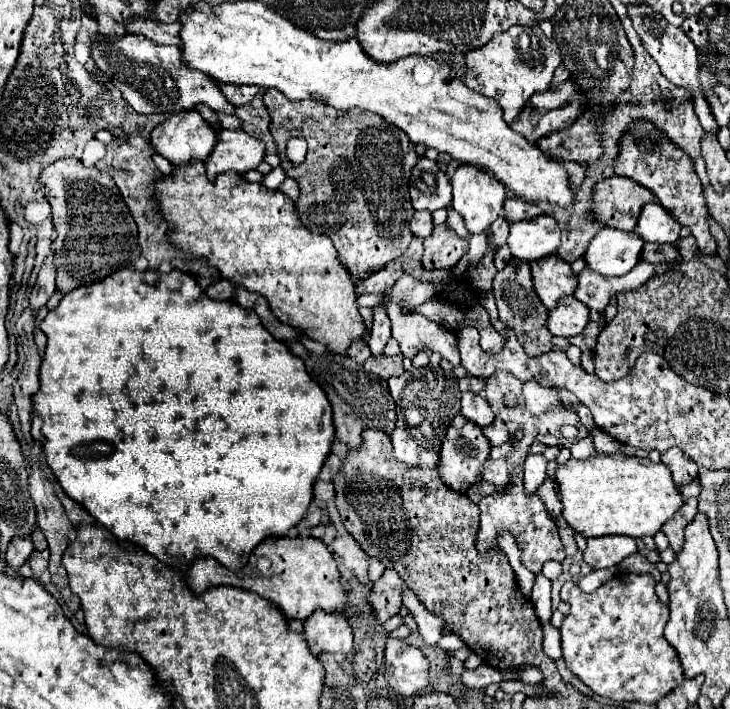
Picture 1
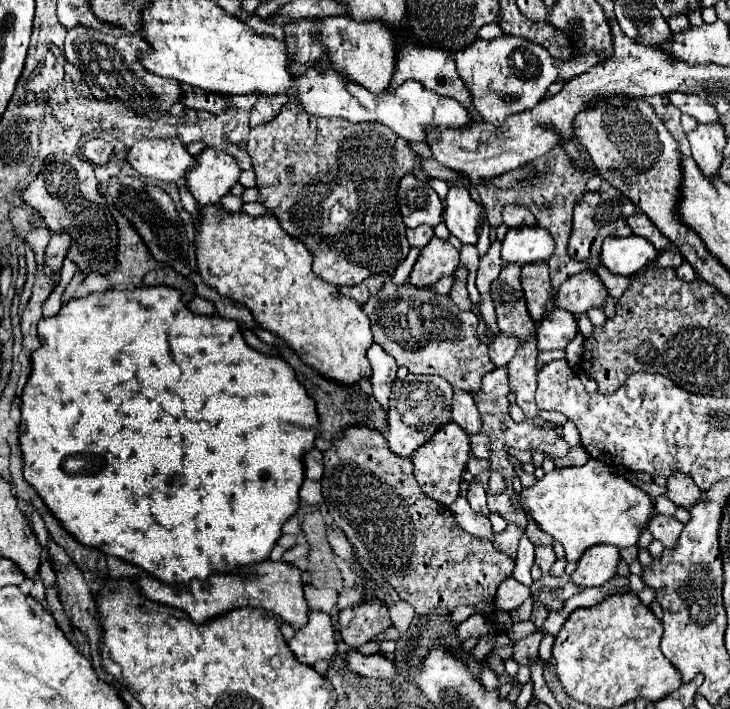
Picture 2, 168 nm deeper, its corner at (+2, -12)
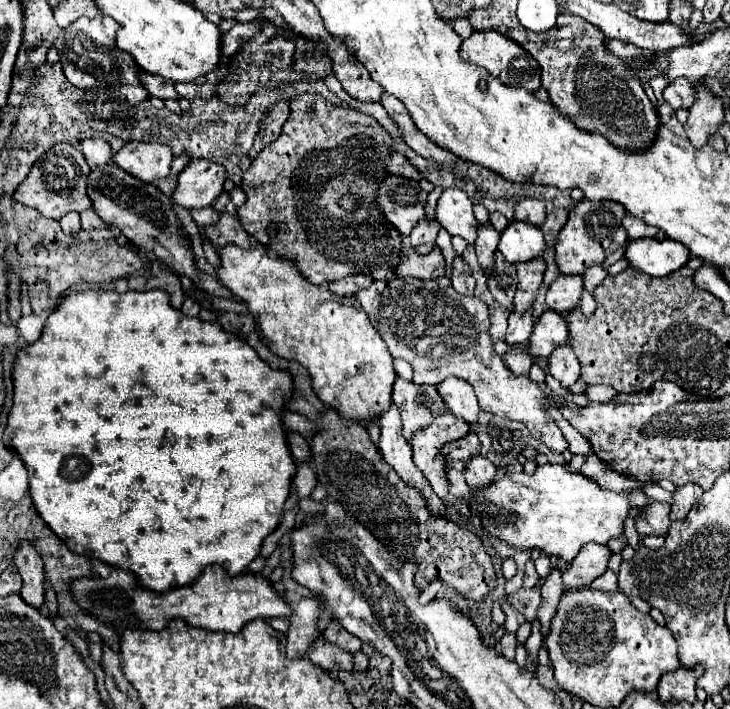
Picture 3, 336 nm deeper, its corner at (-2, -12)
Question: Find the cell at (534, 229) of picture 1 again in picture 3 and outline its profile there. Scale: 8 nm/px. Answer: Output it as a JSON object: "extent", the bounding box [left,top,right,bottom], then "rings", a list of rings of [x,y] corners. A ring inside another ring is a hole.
{"extent":[498,220,546,264],"rings":[[[512,220],[504,228],[504,232],[500,234],[500,242],[498,242],[498,250],[512,264],[538,258],[542,256],[544,248],[546,244],[544,244],[542,230],[534,224],[518,222],[518,220]]]}

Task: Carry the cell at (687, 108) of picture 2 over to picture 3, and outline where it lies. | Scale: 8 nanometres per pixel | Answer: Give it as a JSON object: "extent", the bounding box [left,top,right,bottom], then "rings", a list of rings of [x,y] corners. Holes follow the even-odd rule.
{"extent":[664,78,694,110],"rings":[[[676,78],[672,80],[666,88],[664,88],[664,102],[668,102],[674,110],[676,108],[690,108],[690,104],[694,102],[694,88],[690,84],[690,80],[686,78]]]}

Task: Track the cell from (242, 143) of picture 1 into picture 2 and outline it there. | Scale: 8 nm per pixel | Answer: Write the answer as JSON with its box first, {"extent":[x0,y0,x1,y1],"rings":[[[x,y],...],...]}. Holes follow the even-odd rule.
{"extent":[186,148,240,206],"rings":[[[204,148],[198,156],[198,168],[186,174],[186,186],[200,206],[214,204],[238,182],[240,172],[234,156],[216,148]]]}

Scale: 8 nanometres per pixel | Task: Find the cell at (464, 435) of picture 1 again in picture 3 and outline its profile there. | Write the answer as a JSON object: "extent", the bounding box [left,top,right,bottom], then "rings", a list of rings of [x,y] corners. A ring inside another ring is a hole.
{"extent":[412,412,470,500],"rings":[[[450,412],[438,416],[432,420],[432,424],[428,424],[426,428],[418,430],[414,434],[412,444],[412,452],[414,452],[414,464],[418,470],[422,470],[422,474],[426,476],[426,480],[430,482],[432,490],[436,496],[440,496],[442,500],[448,494],[448,478],[446,478],[446,460],[442,460],[442,456],[438,456],[442,444],[448,444],[450,440],[458,440],[462,436],[466,436],[470,432],[470,424],[462,418],[452,416]]]}

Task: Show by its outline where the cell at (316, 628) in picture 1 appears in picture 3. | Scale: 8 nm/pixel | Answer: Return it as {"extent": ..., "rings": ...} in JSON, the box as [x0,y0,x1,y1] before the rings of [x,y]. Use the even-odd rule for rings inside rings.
{"extent":[286,598,320,658],"rings":[[[300,598],[298,602],[288,602],[292,608],[290,628],[286,632],[286,654],[290,658],[306,656],[306,648],[320,636],[316,620],[320,616],[320,606],[316,598]]]}

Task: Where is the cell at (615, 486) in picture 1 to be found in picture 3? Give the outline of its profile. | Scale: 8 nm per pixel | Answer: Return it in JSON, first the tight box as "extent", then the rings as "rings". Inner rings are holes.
{"extent":[468,464,628,562],"rings":[[[538,464],[534,474],[500,474],[492,484],[484,488],[470,490],[472,500],[468,502],[470,512],[478,516],[486,528],[486,532],[502,542],[506,542],[514,550],[540,550],[546,556],[564,558],[566,562],[574,560],[580,548],[588,542],[606,544],[610,538],[624,532],[624,520],[628,518],[628,500],[626,494],[616,494],[610,490],[602,490],[596,482],[588,480],[578,472],[568,472],[562,464]]]}

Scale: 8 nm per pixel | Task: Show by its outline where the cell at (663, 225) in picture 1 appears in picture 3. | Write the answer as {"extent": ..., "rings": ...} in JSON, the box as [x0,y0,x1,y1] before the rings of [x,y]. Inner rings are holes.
{"extent":[622,214,666,240],"rings":[[[626,214],[622,220],[622,226],[628,234],[628,240],[638,240],[638,238],[666,238],[664,232],[658,232],[658,228],[650,228],[642,220],[634,220],[634,216]]]}

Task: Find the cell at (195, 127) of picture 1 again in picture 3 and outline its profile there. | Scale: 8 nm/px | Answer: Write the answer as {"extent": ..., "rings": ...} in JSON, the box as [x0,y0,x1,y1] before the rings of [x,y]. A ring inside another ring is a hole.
{"extent":[114,142,172,184],"rings":[[[126,142],[114,154],[114,164],[118,164],[134,178],[150,184],[168,176],[172,164],[172,150],[162,144]]]}

